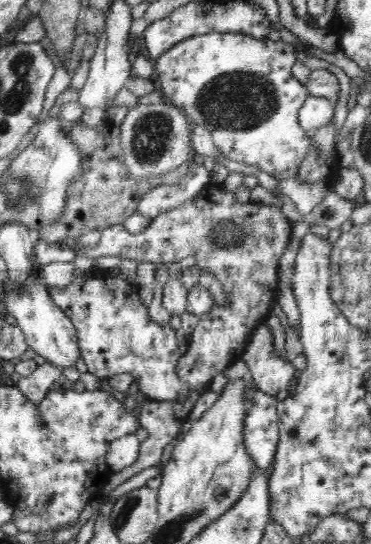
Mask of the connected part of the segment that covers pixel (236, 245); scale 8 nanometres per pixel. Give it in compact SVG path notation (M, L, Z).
M209 184L202 191L199 196L182 204L182 206L156 216L138 234L128 232L123 224L112 225L102 230L100 240L98 240L96 246L82 247L77 252L78 255L84 255L92 260L96 259L103 264L130 258L130 260L136 260L138 263L152 262L158 266L170 262L180 262L187 256L195 256L196 264L199 266L200 271L210 271L216 276L230 300L230 304L227 306L214 304L214 308L210 312L199 315L200 320L195 326L194 332L188 338L188 350L178 359L176 370L180 379L188 383L188 394L184 394L182 398L172 401L156 401L148 397L144 398L141 407L138 409L137 417L139 418L140 426L148 431L148 438L141 441L140 452L134 464L122 470L111 472L109 480L101 488L105 496L111 490L114 490L116 486L120 486L120 484L126 482L128 478L132 478L138 472L142 472L142 470L146 470L150 466L159 465L162 450L178 436L182 424L189 418L196 400L210 390L212 378L216 374L223 372L224 368L241 358L250 342L253 330L265 322L265 319L271 314L272 304L276 302L277 282L279 281L278 260L280 260L284 248L286 248L289 239L292 237L290 234L292 232L292 222L283 214L282 208L250 201L246 204L240 204L240 202L237 202L236 195L227 192L222 186Z

